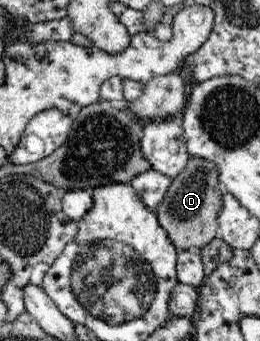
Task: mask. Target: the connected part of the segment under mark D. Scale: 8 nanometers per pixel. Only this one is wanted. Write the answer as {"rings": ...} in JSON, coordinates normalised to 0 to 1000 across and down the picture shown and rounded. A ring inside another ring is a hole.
{"rings":[[[731,460],[715,490],[662,525],[662,543],[638,560],[627,589],[588,619],[650,683],[677,733],[727,733],[800,718],[842,692],[838,625],[854,613],[854,578],[865,566],[846,531],[842,484],[796,463]]]}

